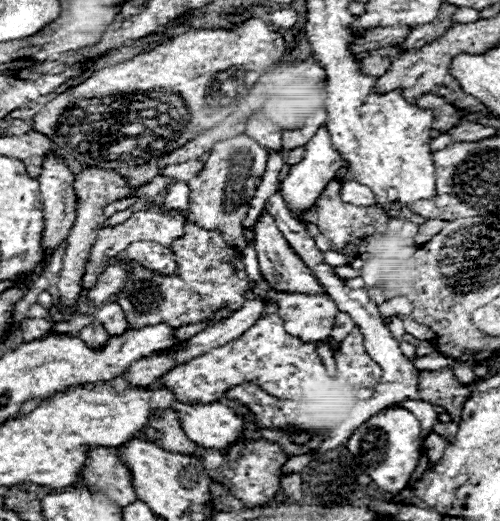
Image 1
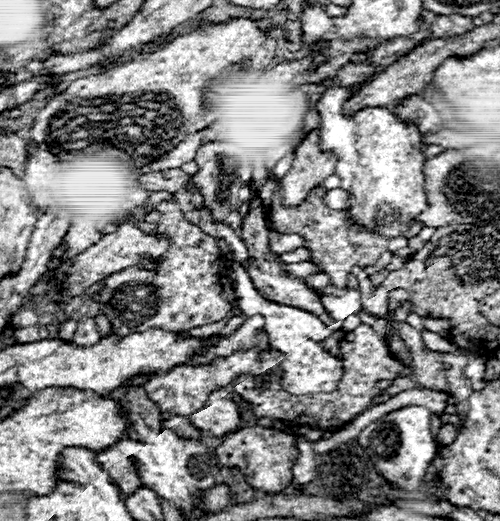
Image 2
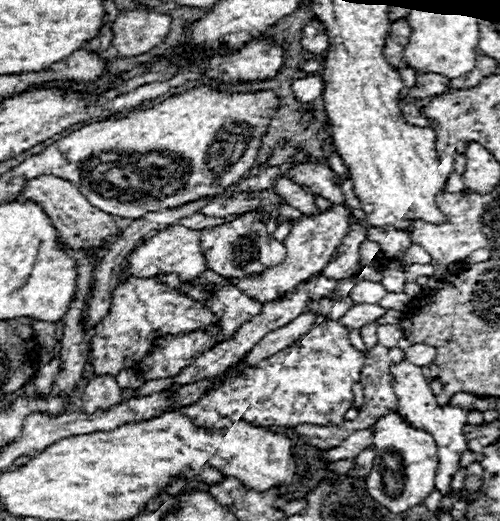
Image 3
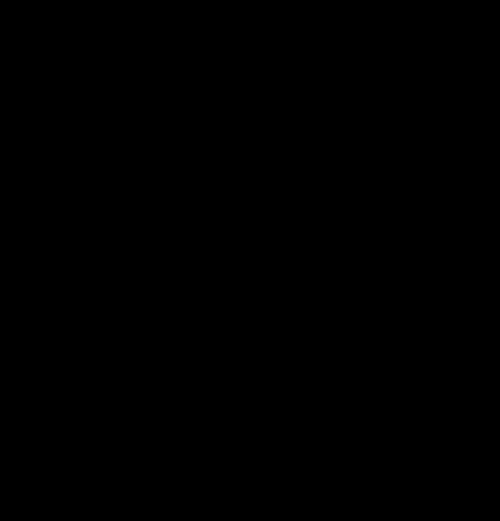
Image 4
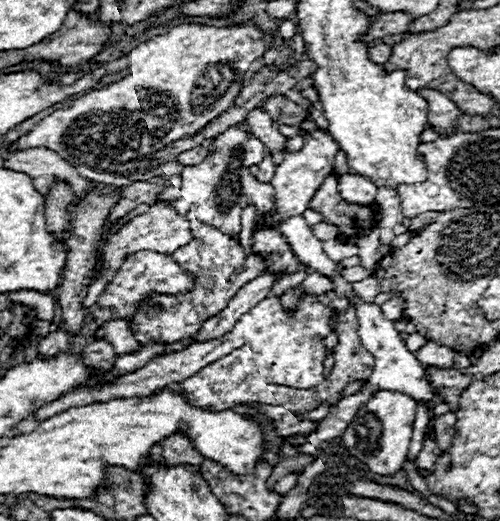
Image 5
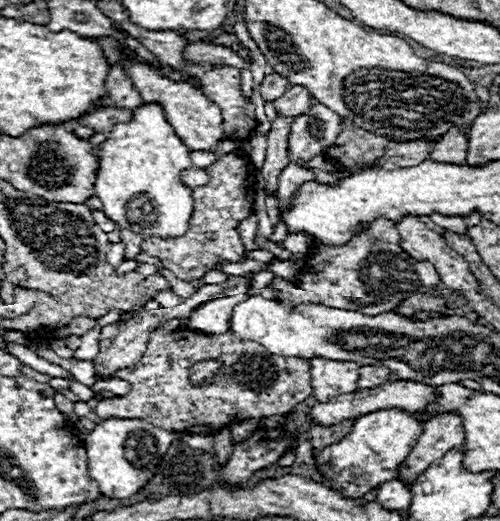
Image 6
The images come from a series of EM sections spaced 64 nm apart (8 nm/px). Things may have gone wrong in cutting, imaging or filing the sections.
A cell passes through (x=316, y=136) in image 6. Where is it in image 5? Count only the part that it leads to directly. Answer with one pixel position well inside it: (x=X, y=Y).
(x=217, y=191)

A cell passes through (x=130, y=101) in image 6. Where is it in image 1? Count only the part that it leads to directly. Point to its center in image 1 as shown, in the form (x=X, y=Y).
(x=446, y=118)

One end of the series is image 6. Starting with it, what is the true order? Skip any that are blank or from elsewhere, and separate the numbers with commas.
6, 2, 1, 5, 3

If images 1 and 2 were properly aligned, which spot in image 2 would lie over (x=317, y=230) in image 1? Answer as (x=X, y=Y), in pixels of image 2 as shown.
(x=306, y=239)

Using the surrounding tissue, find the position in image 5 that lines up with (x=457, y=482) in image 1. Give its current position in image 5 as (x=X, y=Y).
(x=452, y=471)

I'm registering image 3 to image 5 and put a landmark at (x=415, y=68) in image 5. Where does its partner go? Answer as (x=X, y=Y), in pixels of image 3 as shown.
(x=437, y=131)

